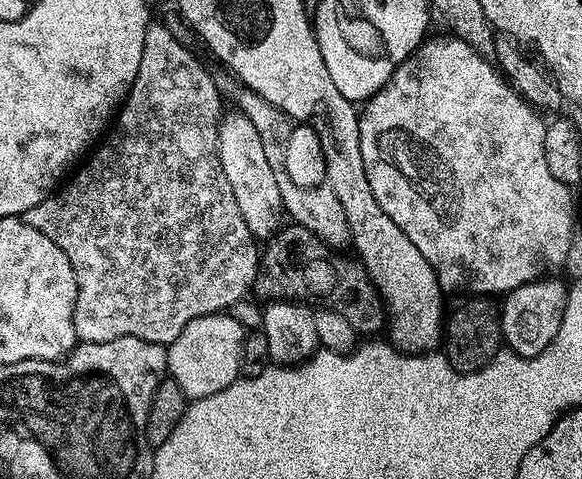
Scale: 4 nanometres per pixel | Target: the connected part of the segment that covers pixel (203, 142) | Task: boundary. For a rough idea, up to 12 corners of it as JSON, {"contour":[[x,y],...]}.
{"contour":[[164,23],[20,216],[78,342],[169,347],[251,293],[213,76]]}

